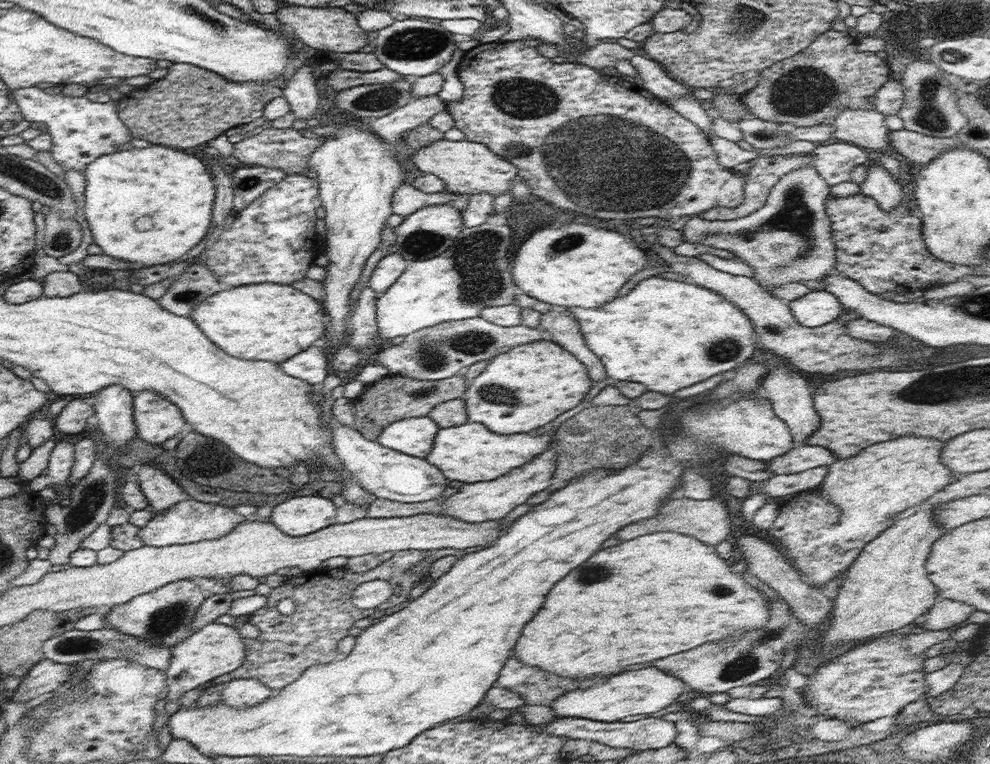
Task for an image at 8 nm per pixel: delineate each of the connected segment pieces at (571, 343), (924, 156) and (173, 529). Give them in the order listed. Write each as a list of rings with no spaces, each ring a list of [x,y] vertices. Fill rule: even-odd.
[[[552,305],[548,312],[541,313],[539,328],[549,332],[550,341],[560,344],[568,352],[572,352],[580,362],[586,364],[594,384],[606,376],[602,362],[588,350],[584,342],[578,319],[567,307]]]
[[[906,128],[889,132],[889,141],[899,153],[916,166],[924,168],[945,150],[964,147],[955,137],[928,136]]]
[[[189,497],[173,505],[166,512],[155,514],[150,523],[139,530],[139,536],[145,545],[170,546],[212,540],[228,534],[246,520],[240,514],[236,514],[234,508],[226,508],[226,506],[202,502]]]

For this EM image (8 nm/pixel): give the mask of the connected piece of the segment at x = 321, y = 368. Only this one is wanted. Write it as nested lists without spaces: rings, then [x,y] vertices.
[[[310,346],[308,350],[296,354],[280,364],[282,370],[293,376],[304,380],[312,386],[321,386],[324,378],[328,376],[328,358],[322,347]]]

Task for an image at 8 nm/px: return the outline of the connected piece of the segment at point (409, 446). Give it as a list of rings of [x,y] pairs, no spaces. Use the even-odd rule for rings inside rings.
[[[429,416],[406,417],[386,425],[377,441],[385,448],[426,459],[430,455],[438,429],[436,421]]]

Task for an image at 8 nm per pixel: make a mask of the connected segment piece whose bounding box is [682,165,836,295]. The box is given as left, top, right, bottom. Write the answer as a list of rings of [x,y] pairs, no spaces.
[[[806,165],[788,171],[778,179],[769,192],[762,208],[748,216],[732,220],[706,220],[701,215],[690,218],[683,226],[683,239],[696,244],[727,250],[754,269],[755,279],[773,295],[777,286],[800,280],[823,280],[835,273],[836,245],[830,231],[830,219],[825,209],[825,200],[830,195],[831,186],[812,166]]]

